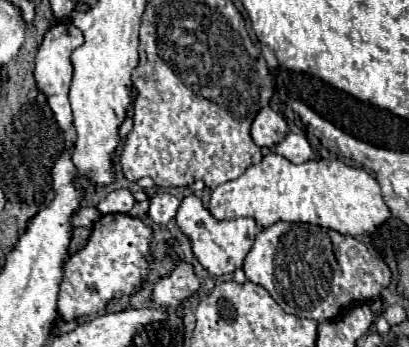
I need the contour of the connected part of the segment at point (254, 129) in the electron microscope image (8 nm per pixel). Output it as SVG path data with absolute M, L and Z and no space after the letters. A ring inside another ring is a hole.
M263 108L257 112L253 124L251 124L251 138L257 146L273 148L277 142L281 142L287 134L285 120L273 112L271 108Z

